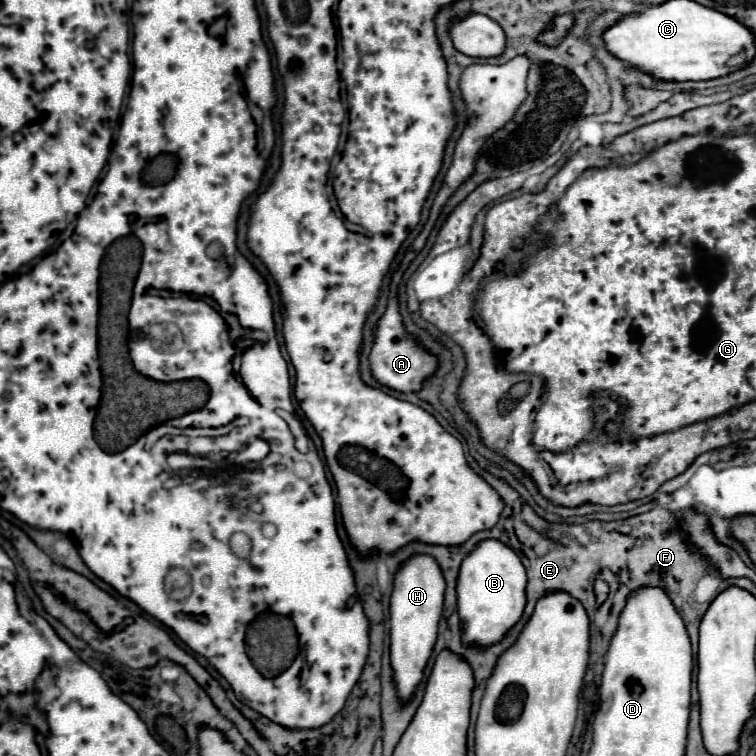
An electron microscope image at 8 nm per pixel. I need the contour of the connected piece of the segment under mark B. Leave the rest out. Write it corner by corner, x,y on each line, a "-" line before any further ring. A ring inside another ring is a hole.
497,539
481,541
475,551
461,563
457,581
457,611
463,625
463,647
487,649
499,643
525,611
525,585
525,567
515,551

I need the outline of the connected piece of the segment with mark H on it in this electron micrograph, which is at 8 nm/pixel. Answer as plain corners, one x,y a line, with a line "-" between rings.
429,555
411,557
395,575
389,613
391,623
389,659
391,669
395,671
395,687
399,687
399,699
403,699
403,703
407,703
411,695
415,695
415,689
423,679
423,671
433,653
433,645
437,641
437,627
443,613
443,593
445,593
443,573
437,561

